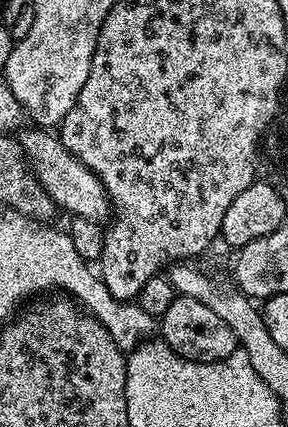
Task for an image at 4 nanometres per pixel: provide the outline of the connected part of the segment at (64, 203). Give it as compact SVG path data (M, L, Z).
M33 129L26 136L20 139L25 150L27 159L30 160L30 167L38 183L52 197L55 208L59 212L70 211L71 216L79 215L85 219L102 221L111 214L110 199L106 196L106 190L98 175L92 173L64 146L57 134L46 129Z

